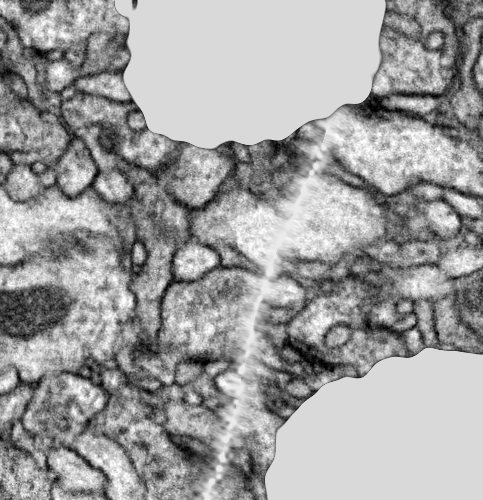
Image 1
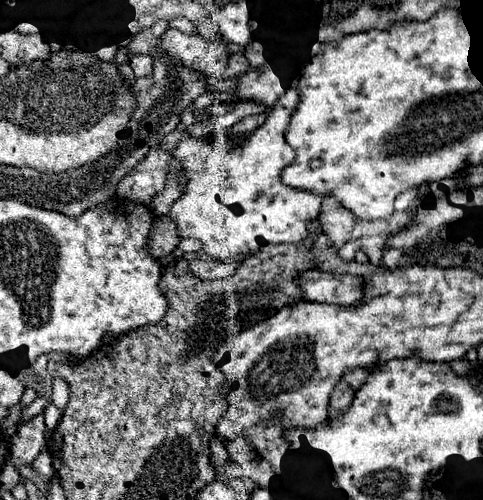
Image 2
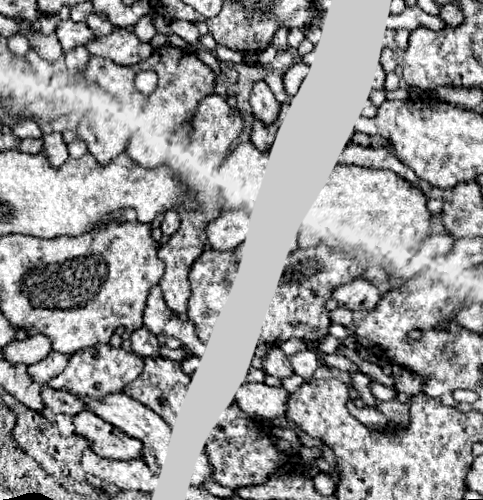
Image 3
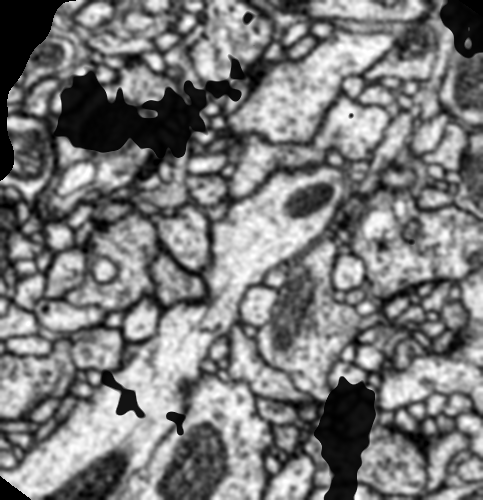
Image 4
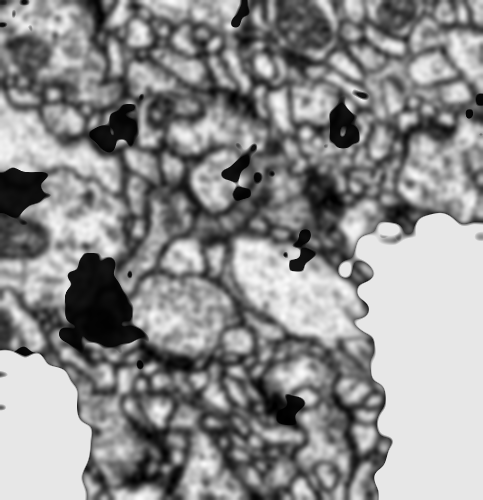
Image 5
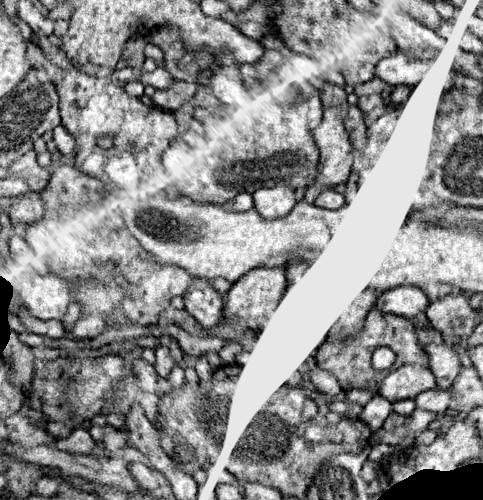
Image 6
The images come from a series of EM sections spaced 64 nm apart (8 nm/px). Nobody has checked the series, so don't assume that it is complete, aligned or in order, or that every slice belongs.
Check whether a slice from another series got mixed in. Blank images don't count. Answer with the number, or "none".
2

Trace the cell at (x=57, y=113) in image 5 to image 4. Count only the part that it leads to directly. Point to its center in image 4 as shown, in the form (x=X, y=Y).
(x=82, y=390)

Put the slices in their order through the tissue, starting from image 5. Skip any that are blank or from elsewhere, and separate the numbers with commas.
5, 1, 3, 4, 6

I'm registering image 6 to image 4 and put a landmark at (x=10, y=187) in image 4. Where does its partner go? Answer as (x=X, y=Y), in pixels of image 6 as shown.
(x=364, y=477)

